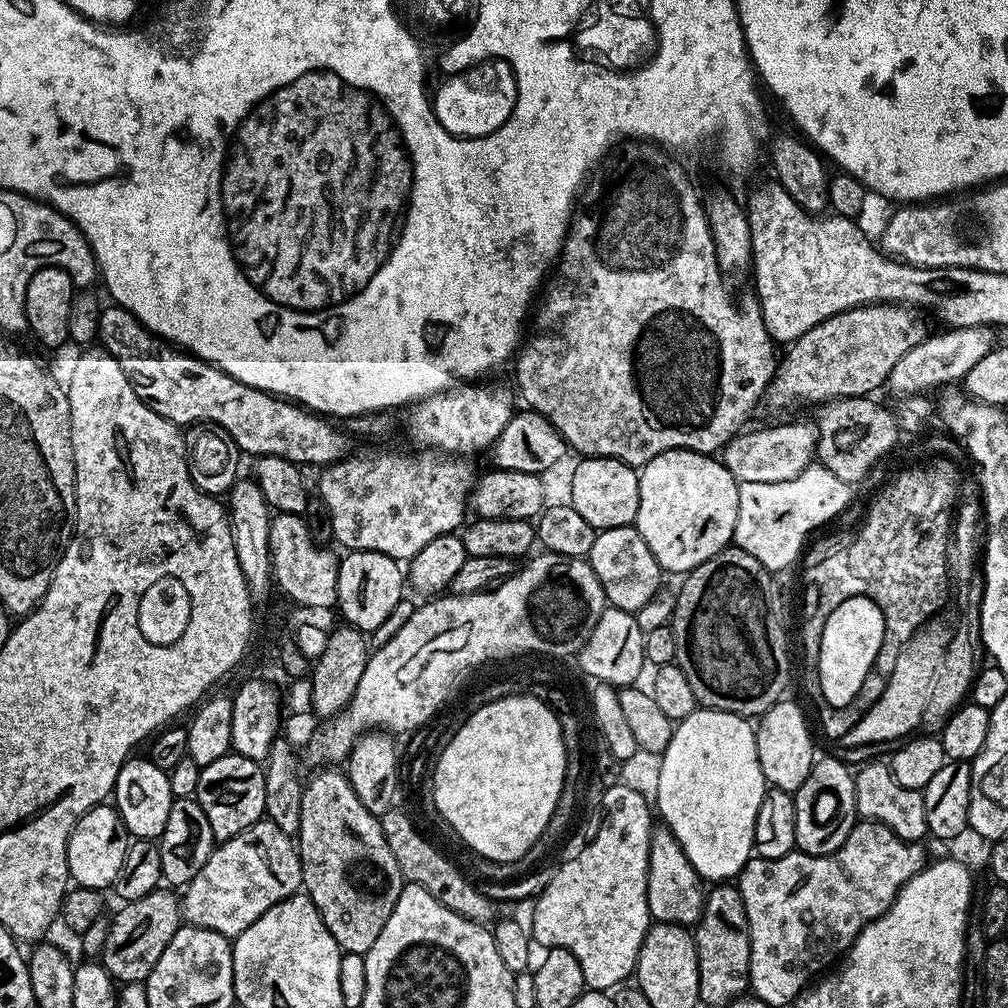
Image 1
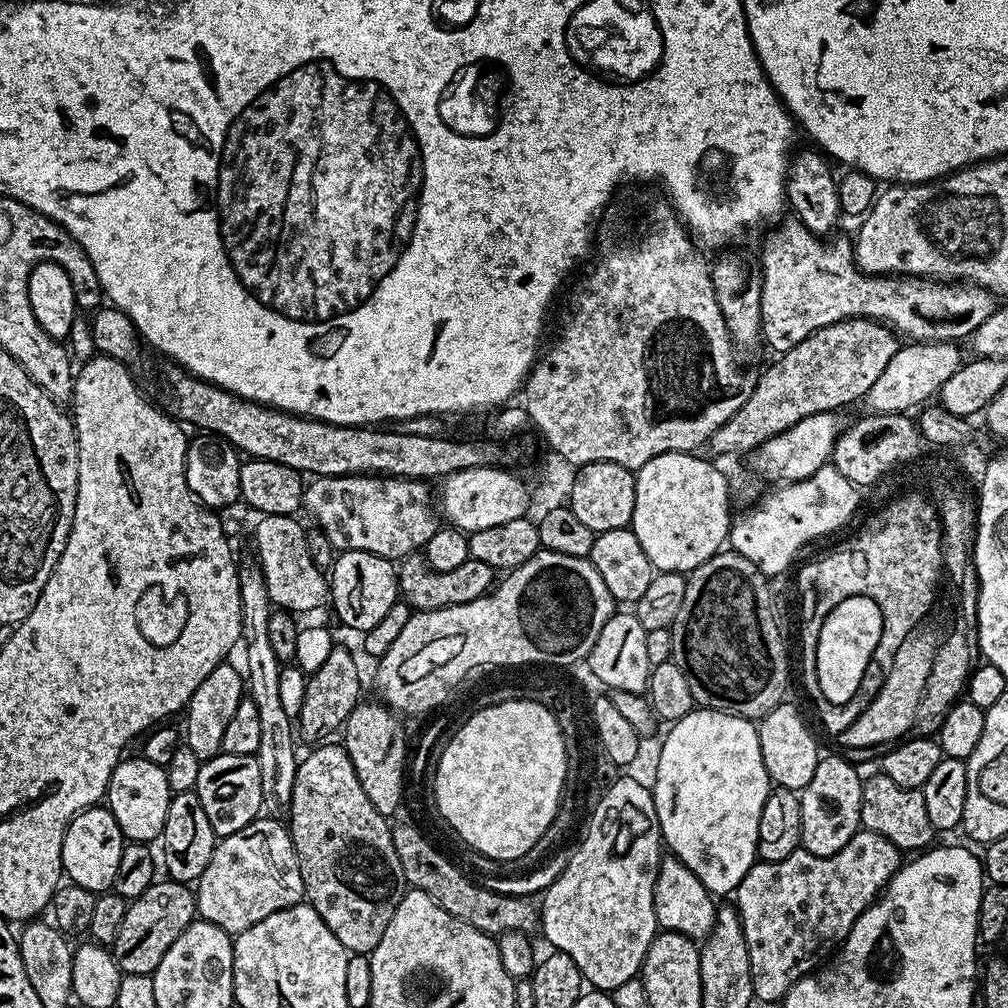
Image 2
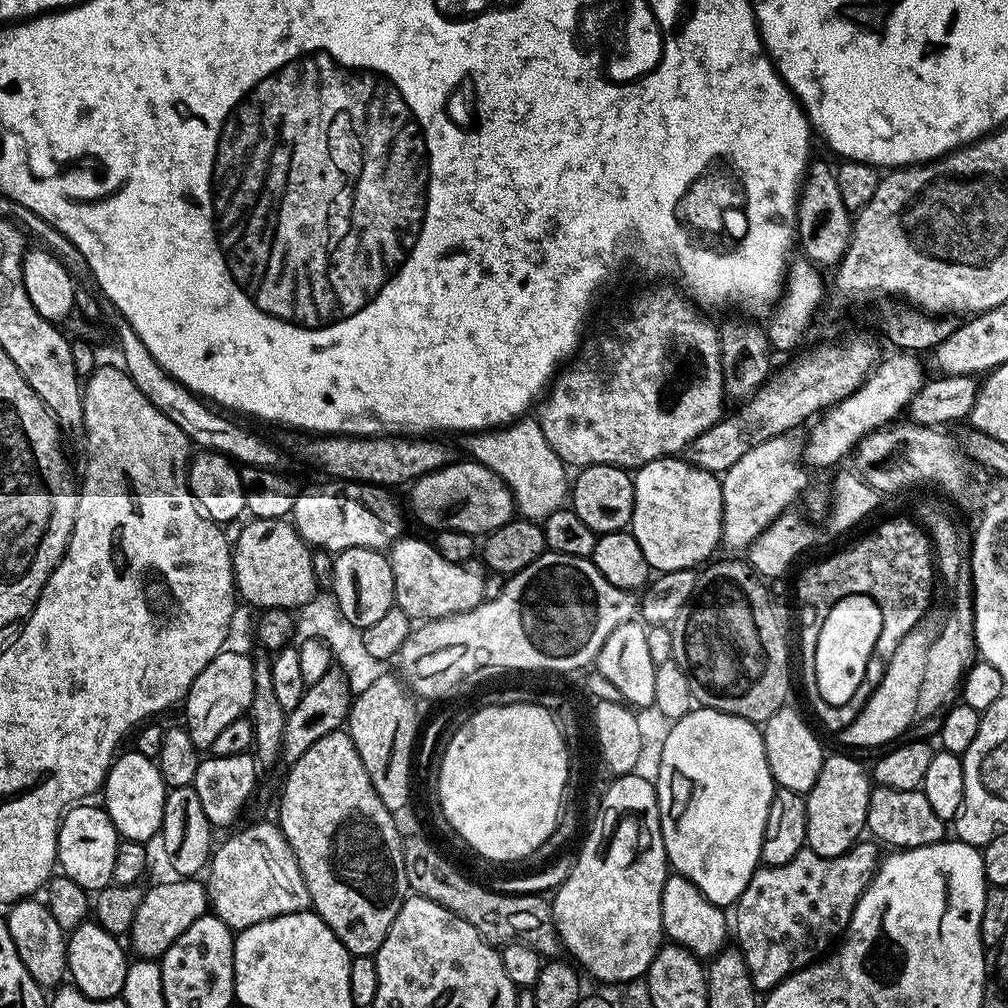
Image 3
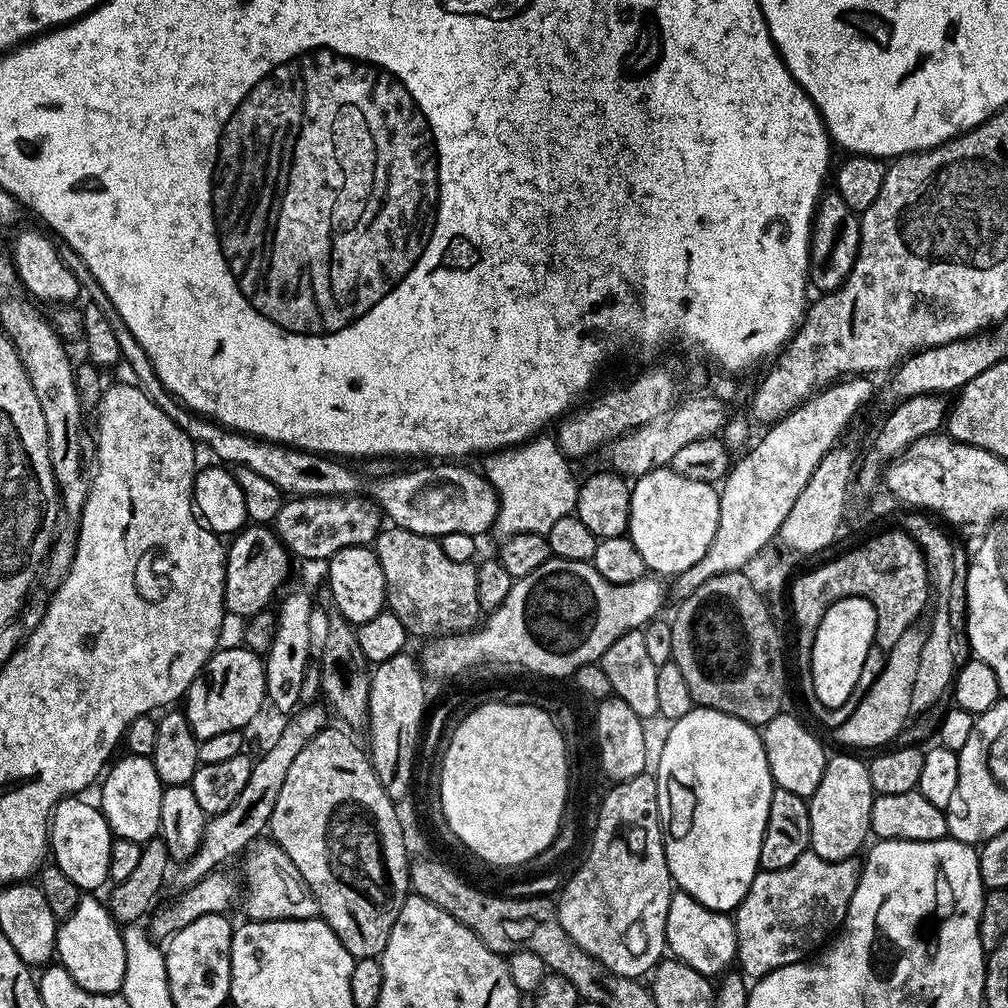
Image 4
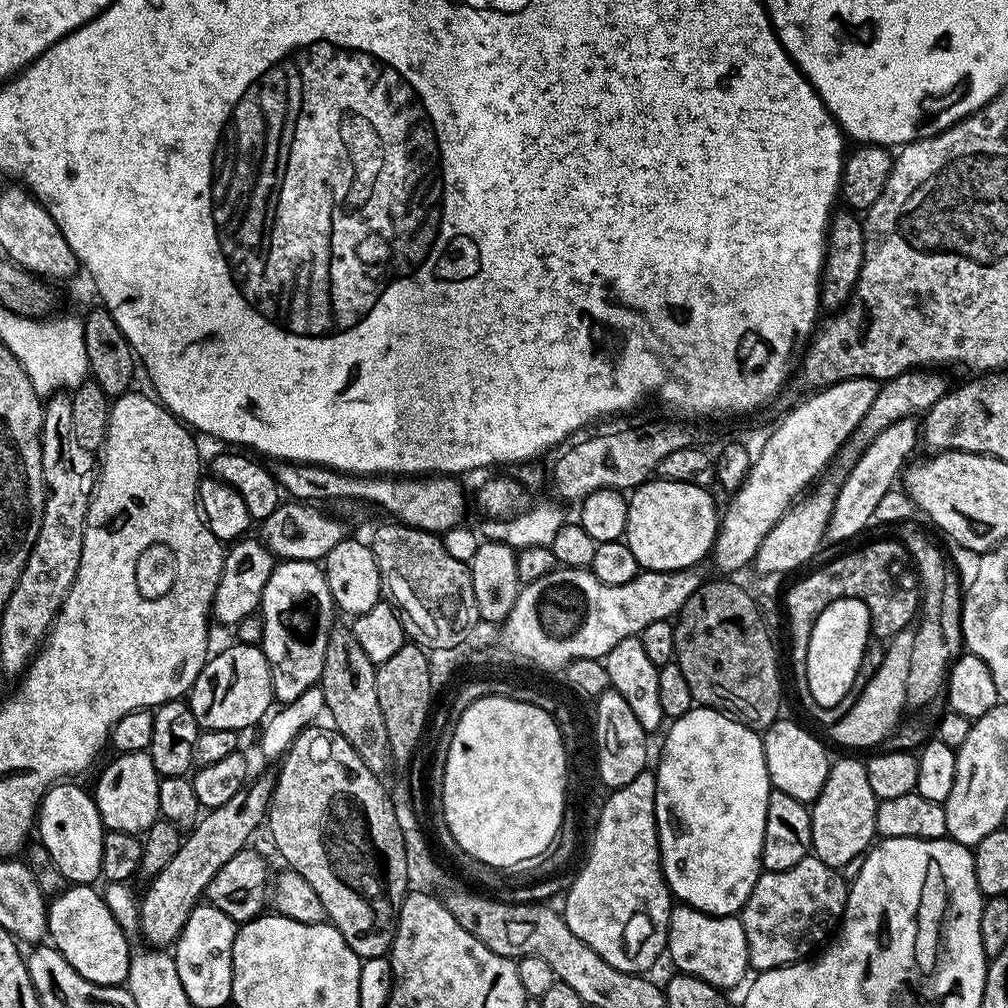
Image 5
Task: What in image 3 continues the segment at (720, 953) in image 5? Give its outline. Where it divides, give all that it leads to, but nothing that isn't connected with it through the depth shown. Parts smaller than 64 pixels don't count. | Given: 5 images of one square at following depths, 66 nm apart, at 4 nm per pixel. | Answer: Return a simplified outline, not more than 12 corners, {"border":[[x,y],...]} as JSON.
{"border":[[685,876],[662,886],[671,943],[701,958],[730,940],[730,920]]}

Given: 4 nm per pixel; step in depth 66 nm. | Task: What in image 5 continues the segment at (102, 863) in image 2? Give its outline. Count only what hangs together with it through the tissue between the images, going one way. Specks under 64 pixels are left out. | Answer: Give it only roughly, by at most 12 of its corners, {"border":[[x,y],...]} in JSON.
{"border":[[52,785],[38,840],[69,885],[101,879],[93,793]]}

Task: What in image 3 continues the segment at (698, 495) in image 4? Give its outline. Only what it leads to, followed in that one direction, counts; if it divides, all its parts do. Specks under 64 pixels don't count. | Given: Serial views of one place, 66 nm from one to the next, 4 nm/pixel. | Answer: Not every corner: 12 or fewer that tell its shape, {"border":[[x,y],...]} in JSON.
{"border":[[635,469],[630,531],[657,573],[721,543],[717,473]]}

